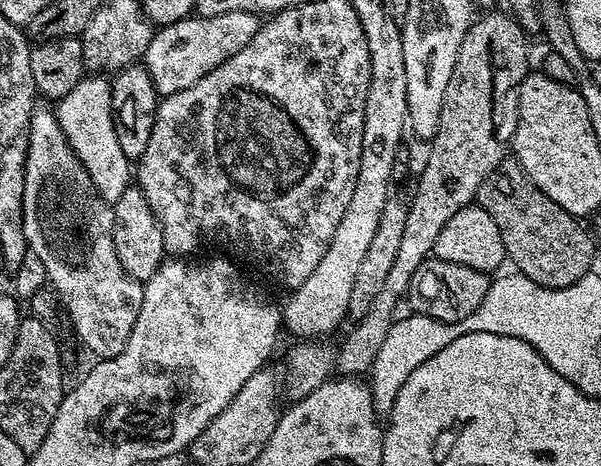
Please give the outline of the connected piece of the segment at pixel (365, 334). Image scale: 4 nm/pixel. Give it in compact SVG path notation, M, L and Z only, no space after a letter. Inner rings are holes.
M493 37L475 39L485 41L471 43L473 49L461 49L457 63L453 63L453 75L449 75L449 87L445 87L445 99L441 99L441 119L435 136L429 142L431 150L419 173L415 198L410 198L407 206L405 231L397 247L397 259L393 259L393 268L389 270L377 299L373 299L373 307L369 307L364 317L351 327L355 329L348 331L343 343L338 344L336 374L352 379L370 374L377 351L381 351L381 343L385 343L385 335L392 327L395 308L399 300L402 302L406 298L417 267L434 254L441 227L445 227L457 211L475 201L481 183L485 183L487 176L505 159L504 142L502 145L495 134L495 80L500 76L499 61L493 60Z

